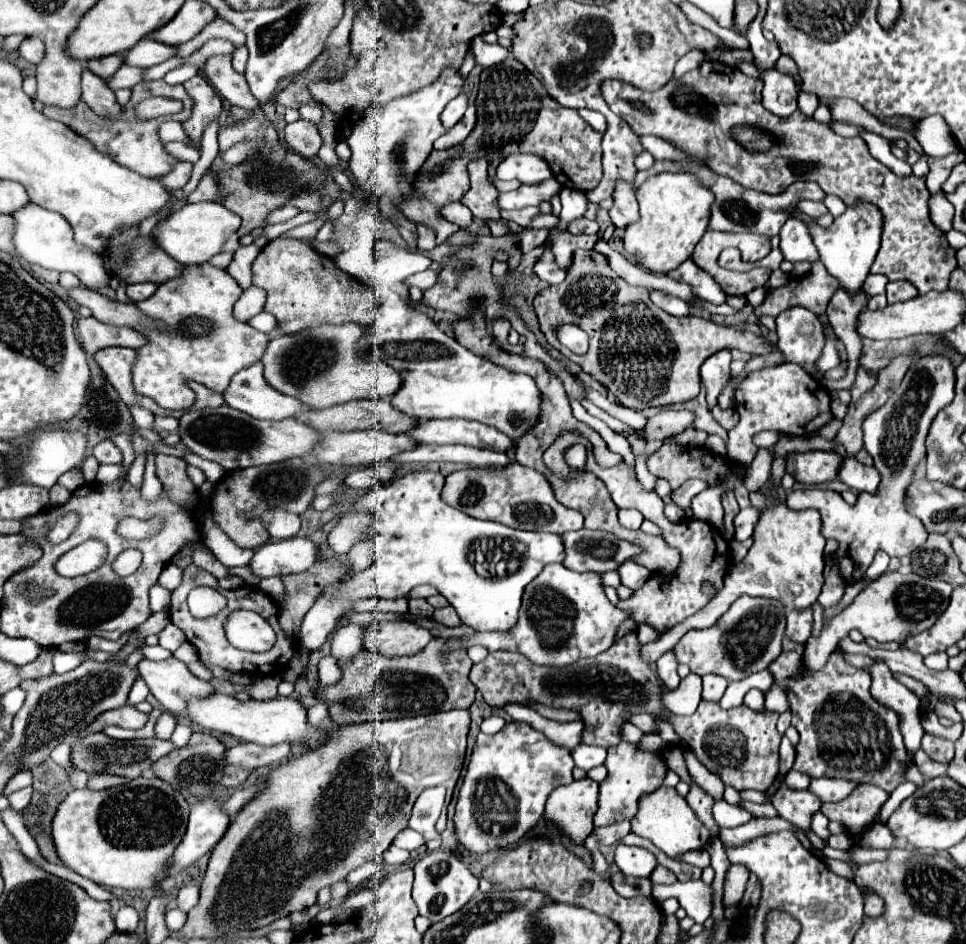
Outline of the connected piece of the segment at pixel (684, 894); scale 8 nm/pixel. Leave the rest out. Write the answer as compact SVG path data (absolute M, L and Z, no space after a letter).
M677 881L674 887L676 893L672 897L678 899L680 907L686 909L688 917L702 925L712 913L712 887L704 885L702 881Z

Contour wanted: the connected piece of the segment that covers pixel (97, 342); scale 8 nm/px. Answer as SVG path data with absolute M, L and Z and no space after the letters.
M80 317L78 319L78 333L80 333L80 345L86 353L96 353L104 347L130 347L140 349L146 343L146 337L134 329L126 327L114 327L100 323L94 317Z

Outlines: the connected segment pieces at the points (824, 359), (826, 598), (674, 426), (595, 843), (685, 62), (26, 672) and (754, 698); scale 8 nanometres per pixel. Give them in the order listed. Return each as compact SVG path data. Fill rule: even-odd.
M832 329L824 331L826 333L826 347L818 359L818 367L822 371L828 371L828 369L834 369L840 365L840 359L838 359L838 353L836 353L836 347L834 347L834 333Z
M830 559L824 569L824 577L826 577L826 583L822 587L822 593L818 597L820 605L824 609L836 605L842 595L844 595L844 585L842 585L842 577L840 577L838 565L835 565L835 560Z
M666 409L654 417L648 417L646 427L636 433L642 441L664 441L664 439L672 439L674 435L686 431L692 423L694 423L692 411Z
M622 821L622 823L614 823L614 825L606 825L600 829L594 829L594 833L586 839L586 847L596 853L600 845L614 845L618 843L626 833L630 831L630 821Z
M690 51L688 55L684 55L684 57L676 63L674 76L676 78L681 77L683 74L698 68L703 61L704 55L702 55L700 51ZM696 59L698 59L698 61L696 61Z
M42 649L36 661L20 667L22 677L38 679L38 677L44 677L44 675L50 675L52 673L52 655L54 655L54 649Z
M750 689L744 697L744 705L754 711L764 711L764 693L758 689Z

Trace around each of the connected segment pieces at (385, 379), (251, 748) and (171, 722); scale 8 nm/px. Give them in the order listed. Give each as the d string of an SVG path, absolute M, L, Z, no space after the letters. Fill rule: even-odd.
M320 325L296 335L270 339L262 357L268 385L284 395L292 395L312 409L326 409L356 399L390 399L402 385L402 377L390 365L366 361L358 355L358 341L368 327L364 325Z
M240 743L232 749L226 749L224 759L228 765L238 765L242 769L258 769L264 765L276 765L286 759L290 745L274 745L274 747L262 747L256 743Z
M164 712L155 726L156 737L162 740L169 740L176 724L176 718L171 713Z

